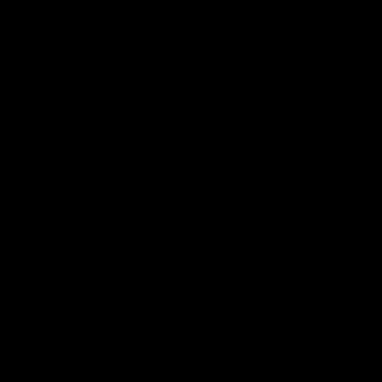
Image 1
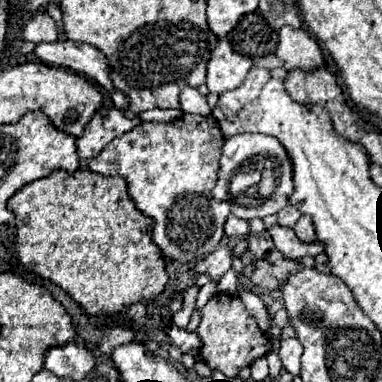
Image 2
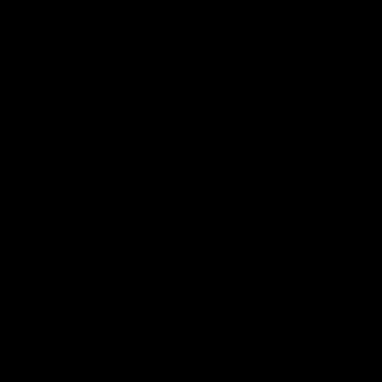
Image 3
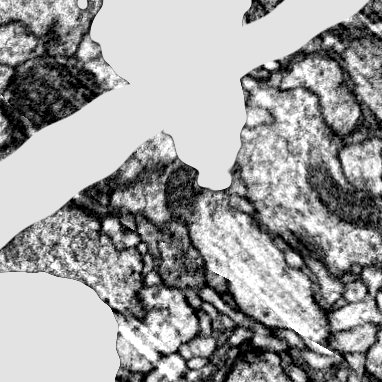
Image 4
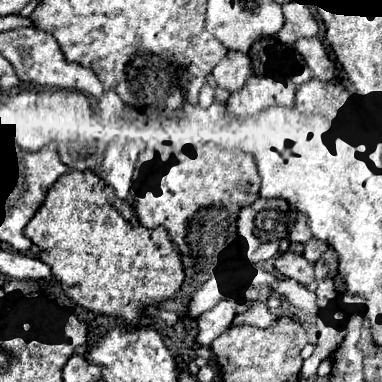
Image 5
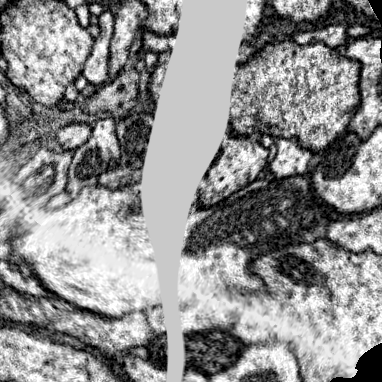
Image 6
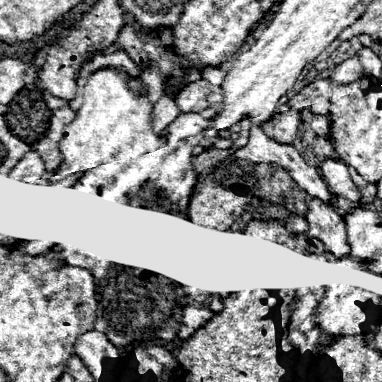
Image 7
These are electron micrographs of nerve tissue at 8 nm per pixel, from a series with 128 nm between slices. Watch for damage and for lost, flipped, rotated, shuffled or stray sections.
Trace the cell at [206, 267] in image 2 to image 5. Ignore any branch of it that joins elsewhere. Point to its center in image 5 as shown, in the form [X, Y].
[211, 325]

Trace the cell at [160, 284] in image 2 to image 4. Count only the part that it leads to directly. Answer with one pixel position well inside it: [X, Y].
[59, 257]

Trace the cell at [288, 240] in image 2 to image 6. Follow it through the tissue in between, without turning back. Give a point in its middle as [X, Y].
[74, 136]

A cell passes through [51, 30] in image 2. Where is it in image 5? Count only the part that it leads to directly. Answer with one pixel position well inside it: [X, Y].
[34, 54]

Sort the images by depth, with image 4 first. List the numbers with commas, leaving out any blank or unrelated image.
4, 7, 6, 5, 2

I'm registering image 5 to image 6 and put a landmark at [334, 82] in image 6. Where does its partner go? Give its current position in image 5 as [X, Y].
[47, 224]

